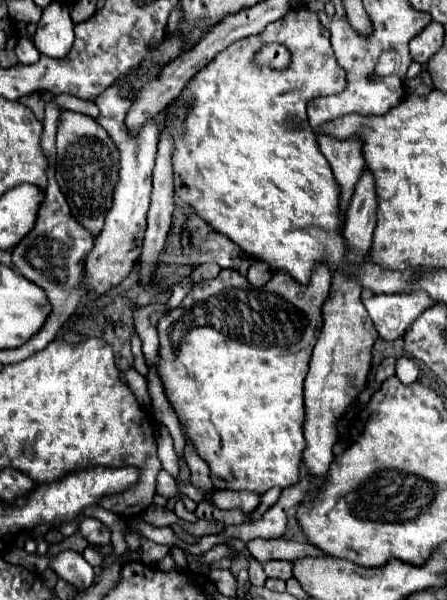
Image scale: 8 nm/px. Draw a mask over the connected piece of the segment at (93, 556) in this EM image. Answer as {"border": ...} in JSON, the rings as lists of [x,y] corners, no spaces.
{"border":[[[92,545],[84,549],[84,553],[82,553],[82,557],[84,557],[84,559],[86,559],[86,561],[88,561],[90,565],[92,565],[92,567],[96,567],[96,569],[98,569],[98,567],[102,565],[102,561],[104,561],[104,555],[102,555],[100,551],[96,551],[96,549],[92,547]]]}

